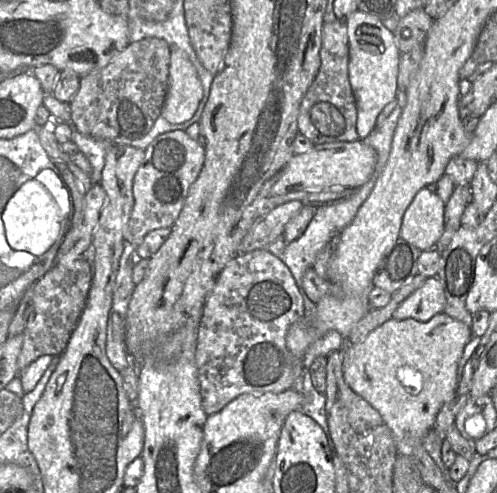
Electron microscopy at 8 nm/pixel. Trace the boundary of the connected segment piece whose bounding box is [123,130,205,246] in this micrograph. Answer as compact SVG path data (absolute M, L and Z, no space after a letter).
M182 130L157 136L144 151L144 159L133 180L133 209L123 233L124 240L134 246L148 233L172 227L205 160L204 147Z

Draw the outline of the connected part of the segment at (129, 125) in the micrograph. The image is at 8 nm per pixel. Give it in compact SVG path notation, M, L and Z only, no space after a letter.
M145 38L130 43L105 67L80 77L76 95L69 103L71 121L83 135L98 139L126 137L139 139L145 136L160 116L168 90L170 46L160 38Z

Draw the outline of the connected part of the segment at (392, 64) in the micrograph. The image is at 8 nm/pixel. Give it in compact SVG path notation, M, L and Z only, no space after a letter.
M356 10L346 21L349 63L348 77L357 108L357 133L360 140L376 127L382 109L397 97L399 50L394 34L375 16Z

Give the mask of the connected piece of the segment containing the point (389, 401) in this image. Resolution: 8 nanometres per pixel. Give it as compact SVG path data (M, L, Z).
M441 312L427 322L391 318L362 342L346 345L344 380L380 413L395 439L398 454L410 457L411 447L398 440L405 436L423 439L434 428L443 405L455 398L458 363L472 337L470 327Z

